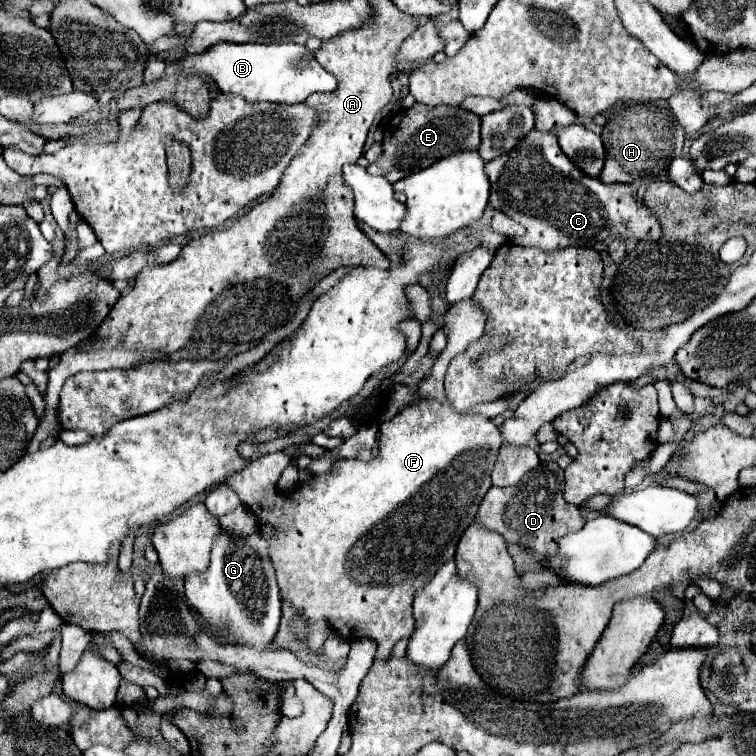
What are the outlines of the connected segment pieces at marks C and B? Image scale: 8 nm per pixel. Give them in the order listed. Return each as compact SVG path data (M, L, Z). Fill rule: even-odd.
M532 130L526 138L522 138L510 152L500 154L498 158L486 162L486 174L490 178L490 206L496 210L504 210L516 222L526 228L522 238L512 238L516 246L534 246L540 250L558 250L566 246L590 246L590 240L604 242L620 238L620 240L656 240L662 230L654 214L646 210L646 206L638 204L634 186L604 186L598 178L584 178L572 162L568 162L566 154L560 150L554 132Z
M220 42L206 50L204 54L182 54L180 62L186 72L194 74L208 74L222 92L226 94L238 94L248 98L250 102L278 102L278 104L298 104L304 102L314 92L332 92L338 88L338 80L334 74L324 70L320 62L314 58L310 50L302 44L232 44L232 42Z

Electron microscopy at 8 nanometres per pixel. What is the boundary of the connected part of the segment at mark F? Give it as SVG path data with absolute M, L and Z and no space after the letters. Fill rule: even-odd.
M484 334L480 340L472 342L462 354L454 356L452 362L448 364L448 372L446 372L446 378L444 378L444 388L446 388L446 400L444 402L438 402L434 398L422 398L422 402L414 408L414 406L406 406L398 416L394 416L392 420L386 420L380 424L380 454L368 462L362 462L358 458L348 458L348 460L338 460L332 464L332 470L330 472L324 472L324 474L316 474L312 476L310 482L302 484L300 490L296 490L294 494L290 496L280 496L276 490L276 484L278 478L282 474L282 470L292 462L290 456L286 456L284 452L274 452L274 454L266 454L266 456L260 456L258 460L250 462L244 470L240 472L234 472L232 476L228 476L228 484L238 492L240 500L256 514L258 522L260 522L260 528L262 528L262 534L270 540L270 558L272 558L272 564L276 568L276 578L278 578L278 586L280 586L280 596L286 598L288 602L292 602L292 606L296 610L302 610L310 622L318 622L318 620L326 620L330 622L332 626L336 624L342 624L342 638L346 638L348 642L354 642L354 640L360 640L360 638L374 638L378 642L378 648L376 651L375 659L384 659L390 652L392 652L392 646L402 640L402 638L410 638L412 632L414 632L414 616L412 616L412 598L414 598L414 592L418 592L420 588L424 588L432 576L436 574L436 570L454 558L456 554L456 546L458 546L458 540L462 536L462 532L468 528L468 524L472 524L472 520L476 518L476 512L478 512L478 506L484 498L484 494L488 492L488 488L492 486L490 484L490 472L492 472L492 466L494 466L494 460L496 460L496 450L502 446L502 432L500 428L494 424L492 418L486 418L486 416L478 416L472 412L472 408L476 404L482 404L482 402L494 402L502 396L510 396L518 390L518 382L514 380L514 370L510 372L510 376L484 376L482 368L478 366L478 358L488 354L488 352L498 352L498 350L504 350L508 346L508 340L506 336L492 336L492 334Z

